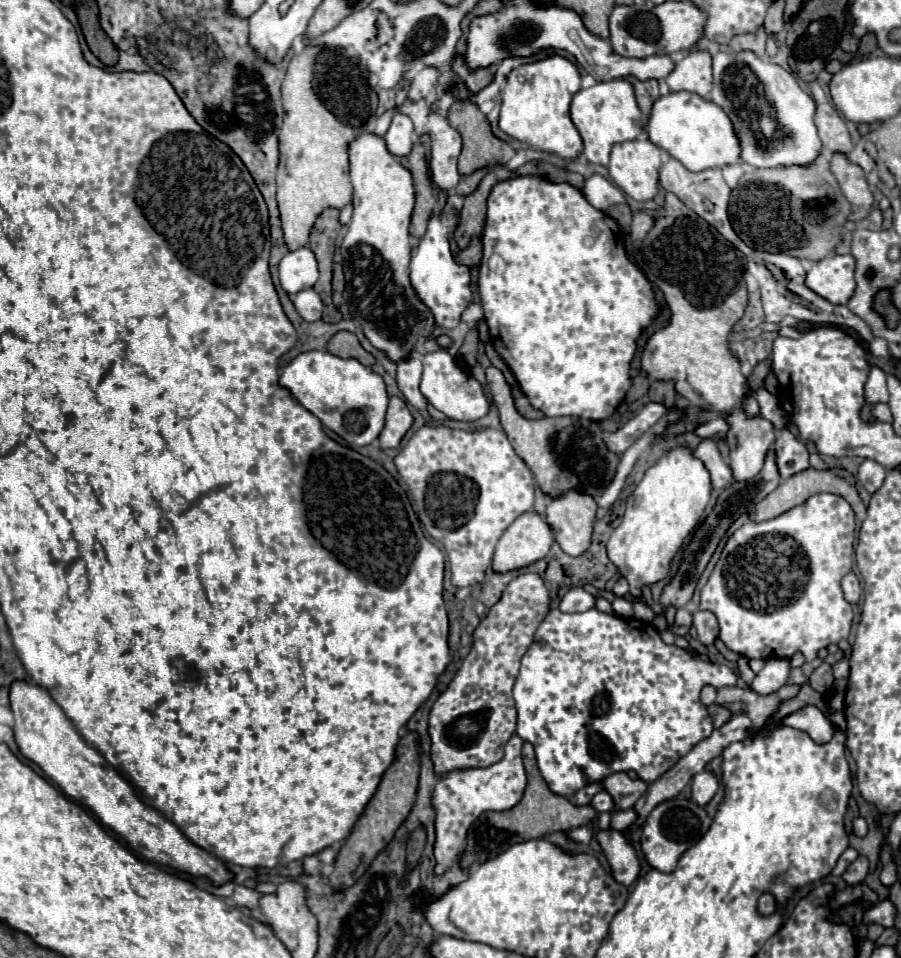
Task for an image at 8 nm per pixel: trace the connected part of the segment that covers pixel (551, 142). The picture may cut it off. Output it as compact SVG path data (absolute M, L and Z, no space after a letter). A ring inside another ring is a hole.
M550 56L546 60L524 64L508 76L500 110L500 128L508 136L518 138L532 148L552 152L564 160L576 160L582 154L582 138L570 120L570 100L578 90L580 72L562 56ZM518 76L524 76L526 80L520 82Z

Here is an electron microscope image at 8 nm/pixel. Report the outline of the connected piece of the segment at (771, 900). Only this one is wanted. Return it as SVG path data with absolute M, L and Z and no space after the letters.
M762 894L760 900L758 900L758 914L760 916L770 916L778 910L778 904L776 904L776 898L772 894Z

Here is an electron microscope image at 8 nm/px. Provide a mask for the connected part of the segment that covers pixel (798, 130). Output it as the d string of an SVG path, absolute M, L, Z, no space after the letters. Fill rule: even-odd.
M718 52L714 56L714 86L710 92L710 100L722 106L724 112L730 116L742 144L742 160L756 168L810 164L822 152L822 142L814 126L816 102L812 100L812 96L798 86L796 78L788 70L780 68L774 62L760 60L754 52ZM762 98L772 104L774 120L784 132L784 138L770 140L766 148L760 146L760 140L750 140L750 134L754 132L750 124L758 122Z

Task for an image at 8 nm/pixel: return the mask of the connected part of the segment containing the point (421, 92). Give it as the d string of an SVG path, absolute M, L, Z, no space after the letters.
M424 68L424 70L420 70L416 74L416 78L412 80L412 86L408 90L408 98L412 98L412 100L426 98L434 84L436 84L436 68Z

